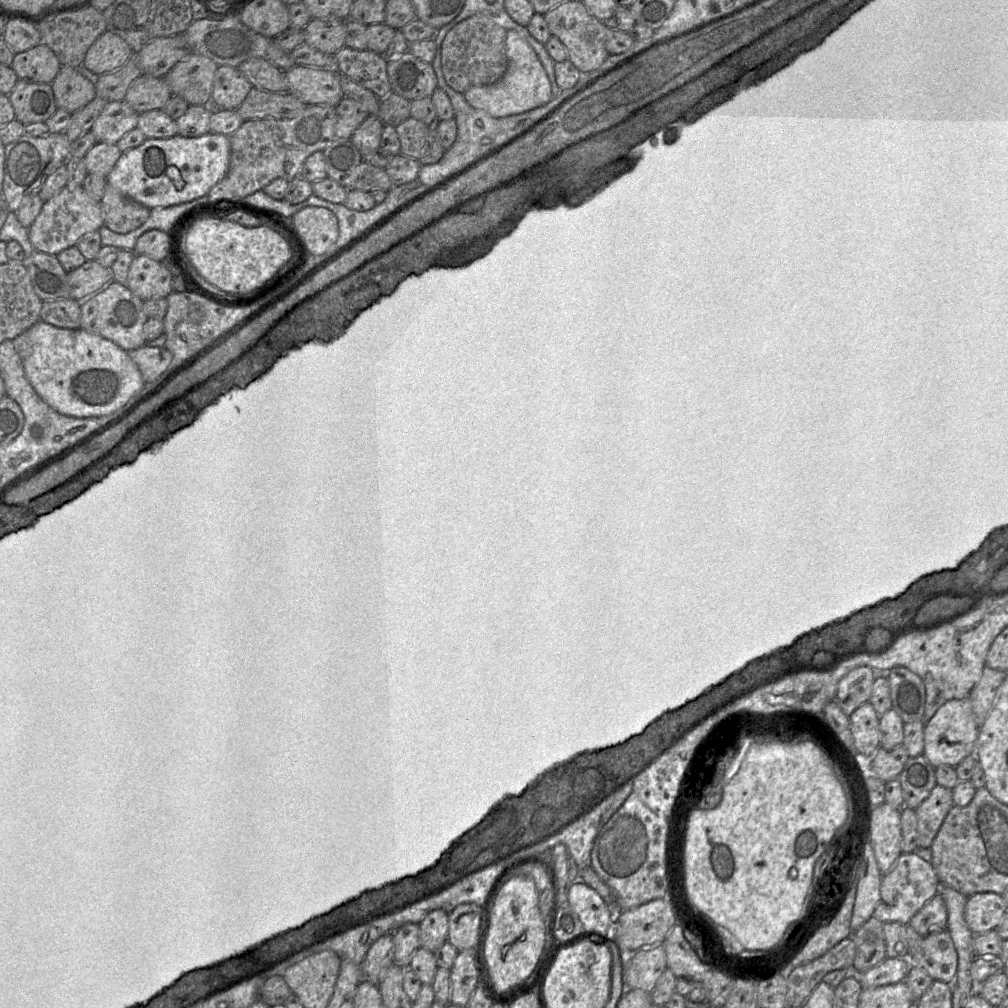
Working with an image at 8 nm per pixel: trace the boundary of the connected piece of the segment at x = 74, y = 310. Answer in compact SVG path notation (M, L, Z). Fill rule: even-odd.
M71 298L42 301L40 320L58 328L78 329L80 302Z

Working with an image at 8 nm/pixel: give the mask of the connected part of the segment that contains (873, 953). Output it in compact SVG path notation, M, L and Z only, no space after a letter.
M872 916L849 936L856 946L852 964L854 973L867 971L887 957L883 924Z

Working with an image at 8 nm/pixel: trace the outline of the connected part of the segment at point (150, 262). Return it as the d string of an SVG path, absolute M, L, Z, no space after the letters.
M136 255L128 272L126 286L143 301L163 299L172 292L172 273L162 261Z

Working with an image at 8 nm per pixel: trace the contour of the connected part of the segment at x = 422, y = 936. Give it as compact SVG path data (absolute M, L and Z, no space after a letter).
M434 910L418 924L420 947L434 953L448 942L448 914Z

